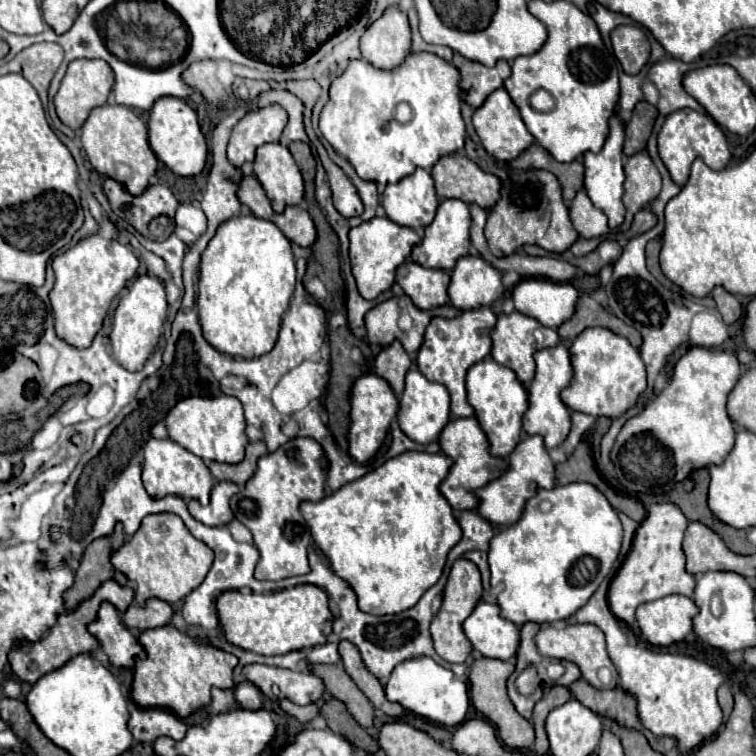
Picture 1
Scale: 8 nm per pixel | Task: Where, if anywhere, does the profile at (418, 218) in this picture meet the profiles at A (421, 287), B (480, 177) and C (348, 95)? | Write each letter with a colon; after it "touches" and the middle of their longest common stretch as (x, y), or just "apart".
A: apart
B: touches (434, 186)
C: touches (406, 176)

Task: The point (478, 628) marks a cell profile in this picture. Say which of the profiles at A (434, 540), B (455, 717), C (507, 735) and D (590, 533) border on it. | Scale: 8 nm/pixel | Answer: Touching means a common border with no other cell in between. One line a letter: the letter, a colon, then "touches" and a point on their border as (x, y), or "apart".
A: apart
B: apart
C: touches (495, 658)
D: touches (503, 615)

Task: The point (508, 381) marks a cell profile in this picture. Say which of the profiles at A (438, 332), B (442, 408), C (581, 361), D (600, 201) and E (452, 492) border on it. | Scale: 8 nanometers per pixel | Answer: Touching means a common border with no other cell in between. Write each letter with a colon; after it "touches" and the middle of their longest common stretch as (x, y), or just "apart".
A: touches (465, 385)
B: apart
C: apart
D: apart
E: touches (487, 439)

